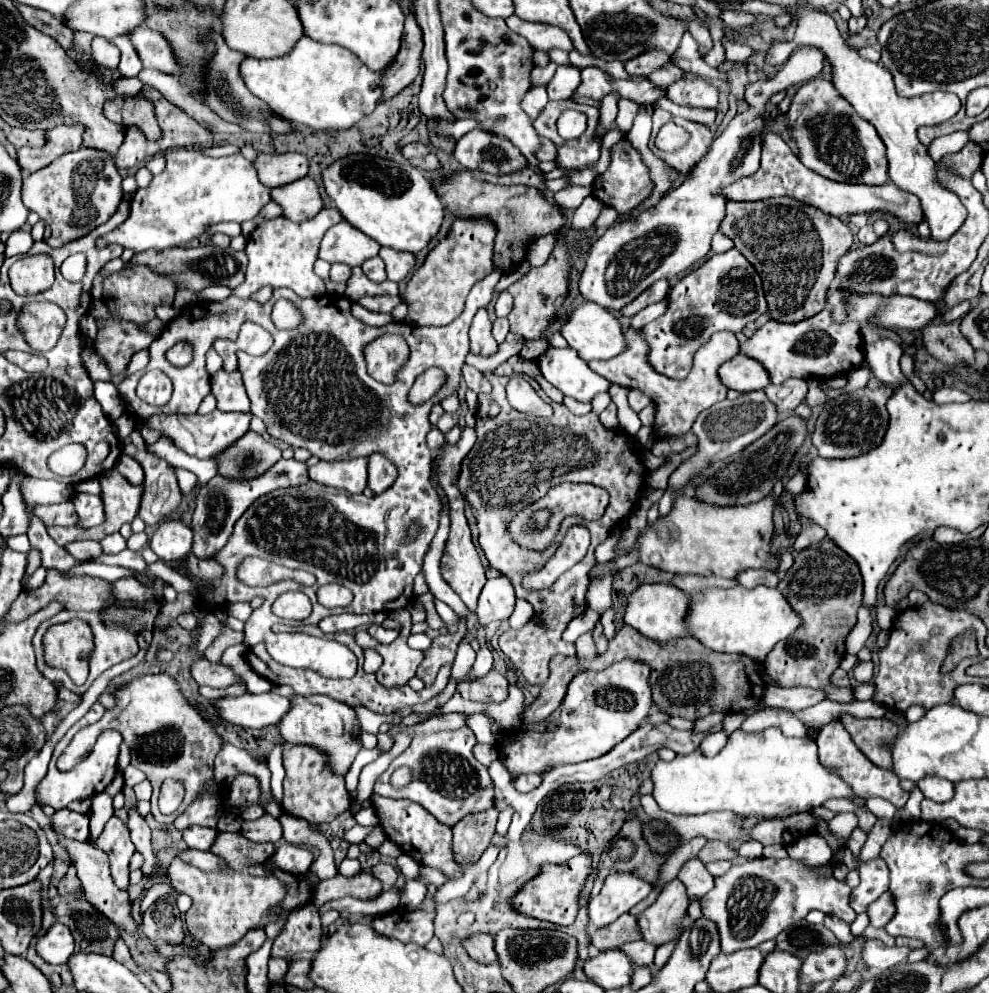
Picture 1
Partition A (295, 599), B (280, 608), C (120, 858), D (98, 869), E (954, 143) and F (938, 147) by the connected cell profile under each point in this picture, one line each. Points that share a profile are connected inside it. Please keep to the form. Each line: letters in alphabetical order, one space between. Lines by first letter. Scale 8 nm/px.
A B
C
D
E F

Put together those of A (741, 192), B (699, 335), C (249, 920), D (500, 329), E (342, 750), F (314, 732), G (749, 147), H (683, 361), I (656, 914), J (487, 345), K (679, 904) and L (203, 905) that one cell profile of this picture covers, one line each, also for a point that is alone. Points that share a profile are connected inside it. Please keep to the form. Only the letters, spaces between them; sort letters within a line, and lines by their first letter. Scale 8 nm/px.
A
B H
C L
D
E F
G
I K
J

